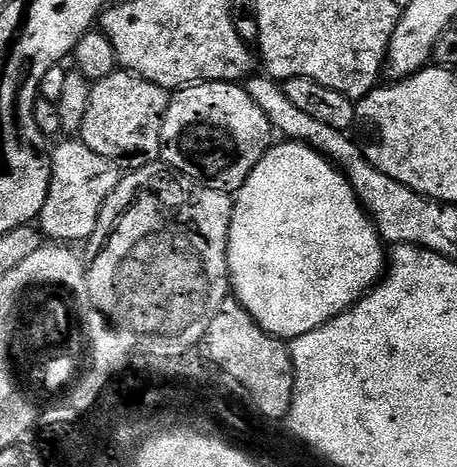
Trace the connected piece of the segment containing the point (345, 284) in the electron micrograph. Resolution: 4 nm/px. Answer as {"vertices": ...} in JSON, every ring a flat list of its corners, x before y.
{"vertices":[[289,140,272,144,234,198,227,240,233,297,272,337,309,335,309,331,340,317,379,284,388,264,385,242,351,184,332,162,308,145]]}

